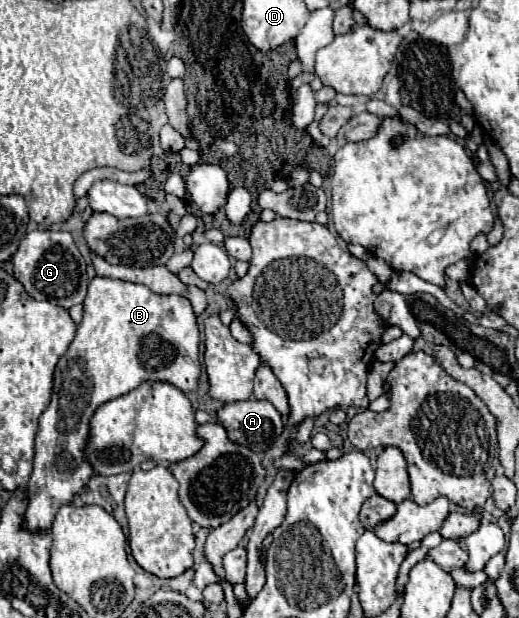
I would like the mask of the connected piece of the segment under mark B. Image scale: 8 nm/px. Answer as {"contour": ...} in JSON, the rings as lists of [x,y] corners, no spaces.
{"contour":[[[95,277],[89,283],[87,297],[83,301],[85,313],[77,327],[75,339],[67,353],[59,359],[55,369],[55,387],[49,407],[39,419],[39,433],[35,439],[33,473],[27,483],[27,509],[23,513],[23,527],[31,533],[47,531],[61,505],[73,501],[75,495],[87,491],[87,483],[93,477],[91,465],[85,461],[85,449],[89,441],[89,421],[93,413],[107,401],[121,397],[137,389],[143,381],[165,381],[191,393],[199,387],[201,363],[199,363],[199,327],[191,303],[179,295],[157,295],[145,285],[127,283],[109,277]]]}

